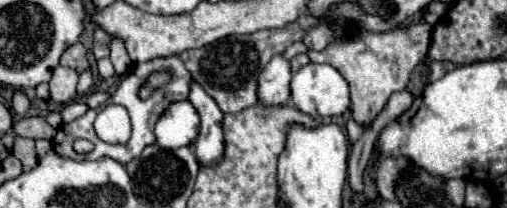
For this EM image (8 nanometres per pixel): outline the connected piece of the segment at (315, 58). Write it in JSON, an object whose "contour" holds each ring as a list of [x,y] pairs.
{"contour":[[[415,24],[407,30],[391,30],[383,34],[359,36],[357,30],[351,30],[345,40],[337,40],[327,46],[323,52],[307,52],[311,62],[323,62],[335,66],[351,88],[351,116],[363,128],[383,112],[391,94],[407,88],[413,68],[425,58],[431,44],[431,24]]]}

